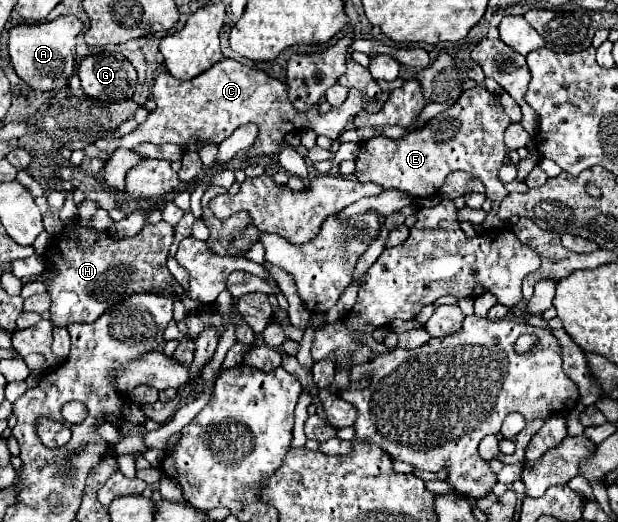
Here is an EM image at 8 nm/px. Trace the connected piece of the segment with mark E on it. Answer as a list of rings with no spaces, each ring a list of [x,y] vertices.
[[[477,85],[467,89],[455,105],[427,121],[421,129],[411,131],[401,139],[373,137],[361,143],[353,177],[361,183],[373,181],[385,189],[403,191],[413,199],[425,199],[441,189],[449,173],[461,169],[481,179],[487,189],[485,195],[491,201],[503,201],[507,189],[499,179],[499,169],[507,155],[503,135],[509,123],[511,121],[505,115],[499,97],[489,93],[483,85]]]

